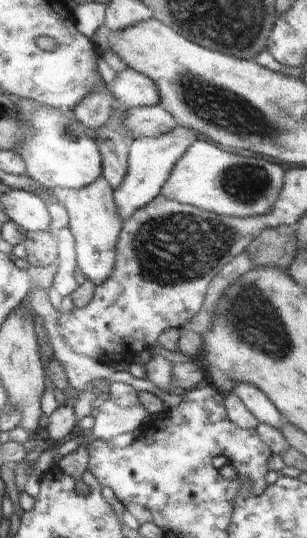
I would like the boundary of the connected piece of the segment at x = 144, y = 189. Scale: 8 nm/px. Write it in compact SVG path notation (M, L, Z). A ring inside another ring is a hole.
M176 126L172 131L162 134L157 138L141 137L129 140L129 152L127 155L128 169L126 177L122 180L120 187L115 188L115 199L122 215L126 221L136 210L146 207L158 194L177 159L192 145L198 134L184 126Z

